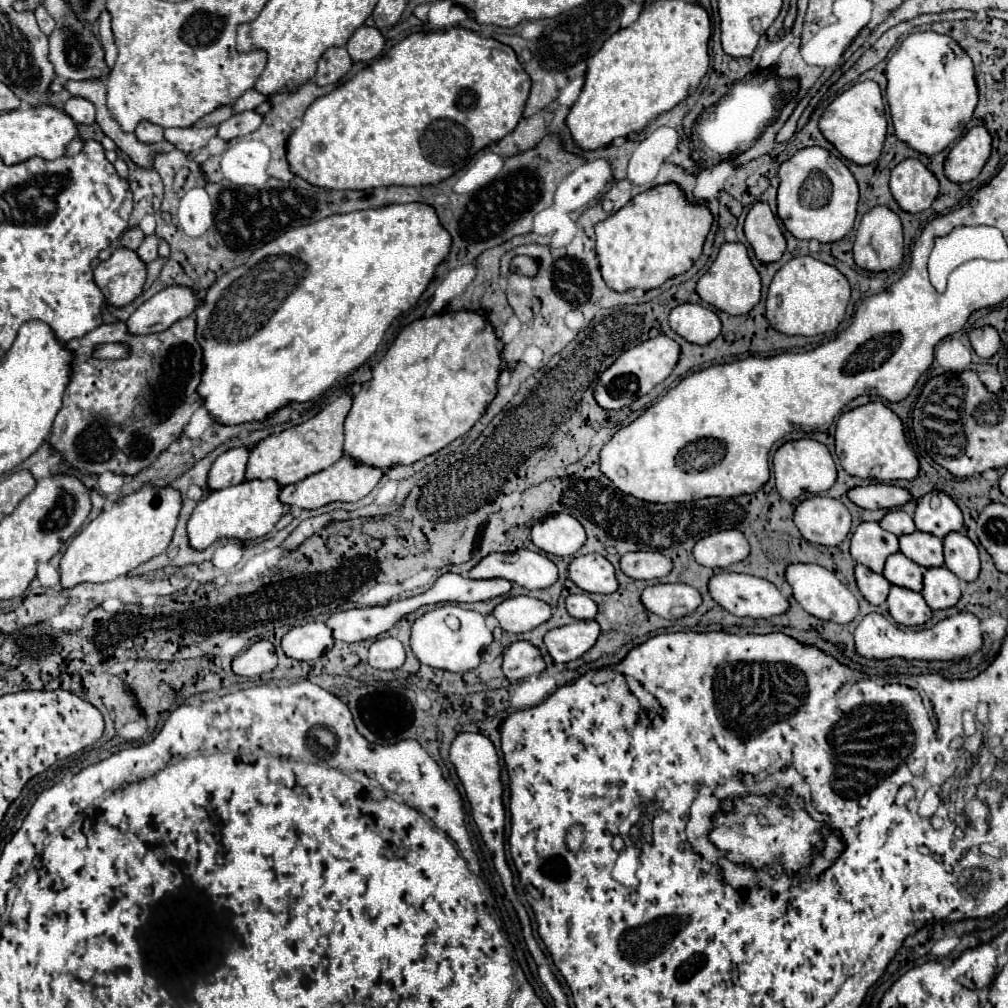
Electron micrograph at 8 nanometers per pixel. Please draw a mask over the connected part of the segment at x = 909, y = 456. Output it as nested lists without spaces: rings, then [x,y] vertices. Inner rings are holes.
[[[881,402],[863,404],[839,416],[835,428],[835,452],[847,474],[867,480],[913,480],[919,472],[917,456],[907,446],[899,416]]]

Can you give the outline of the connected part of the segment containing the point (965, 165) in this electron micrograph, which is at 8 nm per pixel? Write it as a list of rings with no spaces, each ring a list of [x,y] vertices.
[[[973,126],[949,152],[945,174],[953,182],[969,182],[979,176],[991,154],[991,134],[985,126]]]

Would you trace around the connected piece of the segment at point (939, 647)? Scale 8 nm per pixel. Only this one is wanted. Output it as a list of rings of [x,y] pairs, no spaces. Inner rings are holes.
[[[969,612],[949,616],[939,620],[935,626],[919,630],[919,632],[905,632],[899,630],[893,622],[883,618],[881,614],[867,614],[855,630],[855,644],[857,652],[865,658],[907,658],[907,660],[955,660],[967,658],[977,652],[983,644],[979,618]]]

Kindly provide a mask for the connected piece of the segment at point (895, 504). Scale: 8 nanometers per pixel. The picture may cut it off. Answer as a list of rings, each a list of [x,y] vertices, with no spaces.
[[[867,484],[867,486],[855,486],[847,492],[847,498],[861,506],[861,508],[899,508],[907,500],[911,500],[909,492],[891,484]]]

